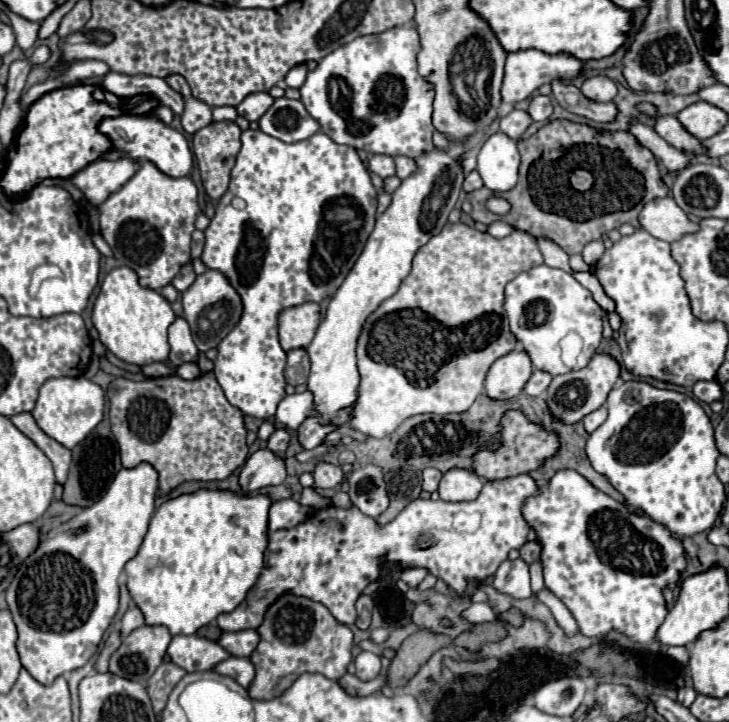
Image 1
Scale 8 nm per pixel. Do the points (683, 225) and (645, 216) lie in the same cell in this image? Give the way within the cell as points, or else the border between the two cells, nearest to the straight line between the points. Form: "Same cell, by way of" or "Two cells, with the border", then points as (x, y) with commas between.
Same cell, by way of (669, 221)

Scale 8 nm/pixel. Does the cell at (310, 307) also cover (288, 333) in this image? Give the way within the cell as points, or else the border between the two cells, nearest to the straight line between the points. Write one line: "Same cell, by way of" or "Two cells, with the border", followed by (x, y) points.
Same cell, by way of (305, 324)

